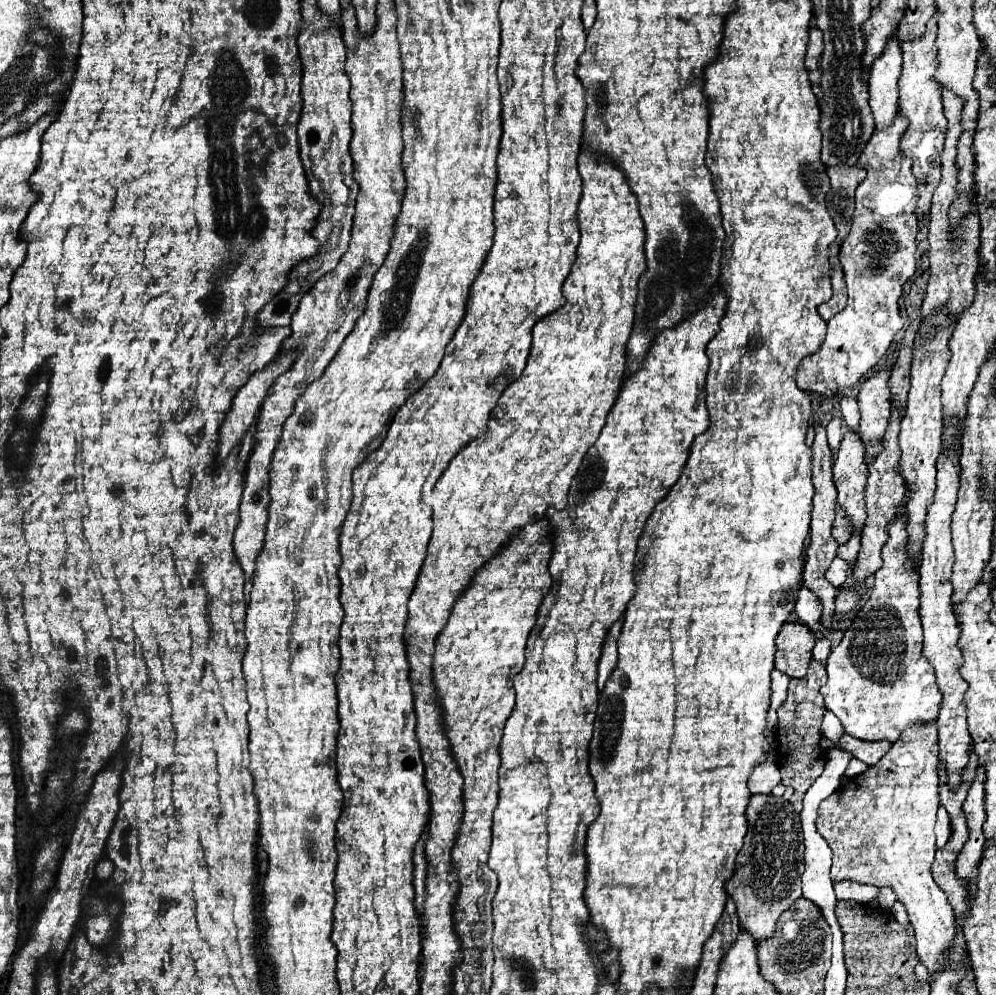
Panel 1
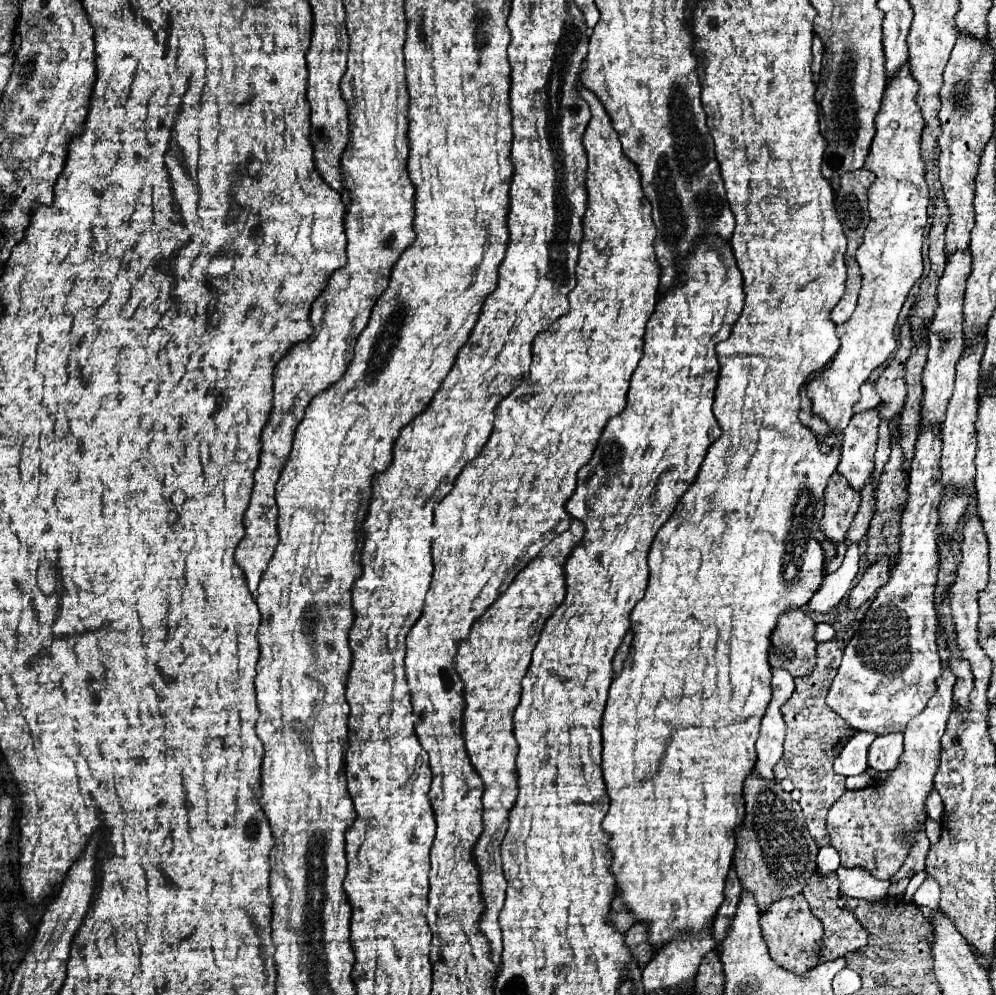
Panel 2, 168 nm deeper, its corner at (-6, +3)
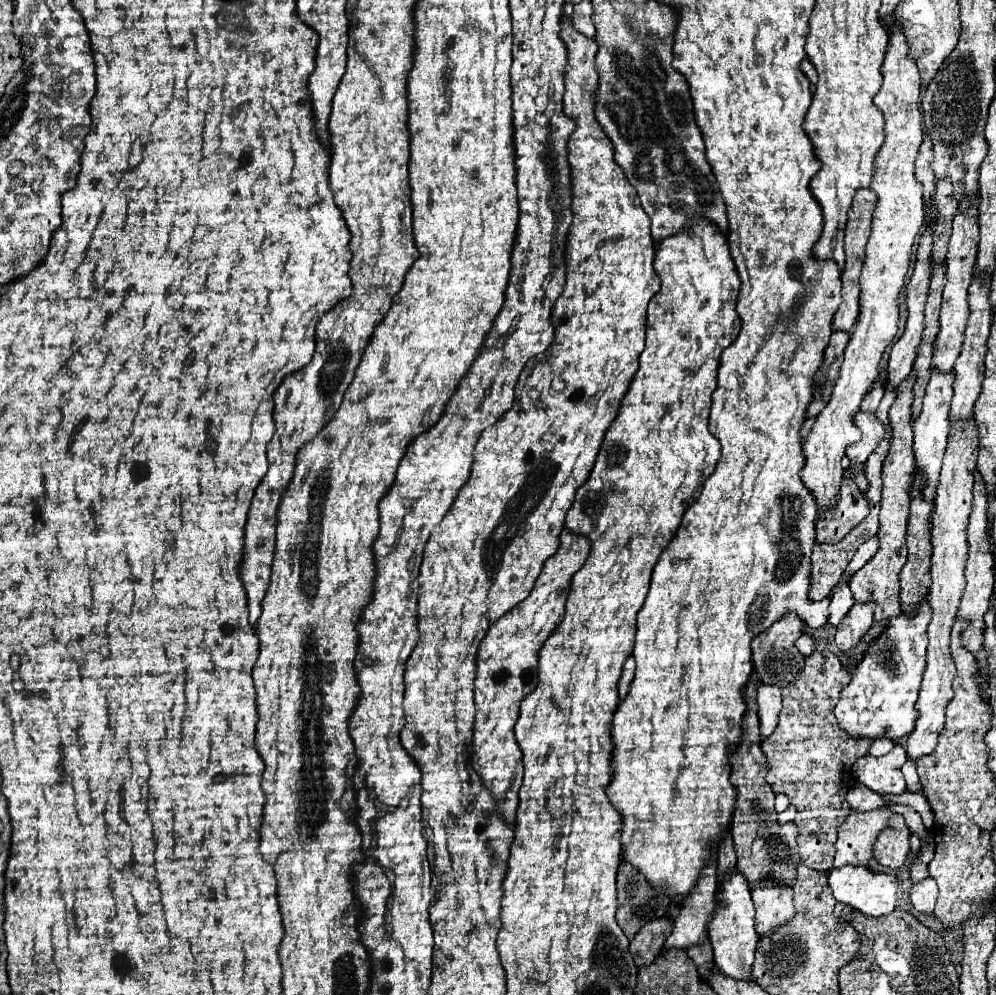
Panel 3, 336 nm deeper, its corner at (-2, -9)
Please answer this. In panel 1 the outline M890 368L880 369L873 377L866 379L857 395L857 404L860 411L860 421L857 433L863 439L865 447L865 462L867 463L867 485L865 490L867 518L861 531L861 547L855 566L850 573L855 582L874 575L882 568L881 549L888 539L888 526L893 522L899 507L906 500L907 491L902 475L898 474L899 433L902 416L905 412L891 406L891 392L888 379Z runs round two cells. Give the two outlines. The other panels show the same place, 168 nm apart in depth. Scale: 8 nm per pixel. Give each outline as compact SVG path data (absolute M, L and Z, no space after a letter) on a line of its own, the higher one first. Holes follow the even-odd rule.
M890 368L880 369L873 377L866 379L857 395L860 421L857 433L863 439L865 462L868 466L875 461L883 448L883 437L891 414L891 392L888 379Z
M891 408L890 420L888 428L884 432L883 448L880 454L867 471L867 485L865 490L867 518L864 528L861 531L861 547L858 553L855 566L852 567L850 573L855 582L874 575L876 571L882 568L881 549L888 539L888 526L893 522L899 507L903 506L906 500L907 491L904 486L902 475L898 474L898 461L900 456L899 450L899 433L901 428L902 416L905 412L897 408Z

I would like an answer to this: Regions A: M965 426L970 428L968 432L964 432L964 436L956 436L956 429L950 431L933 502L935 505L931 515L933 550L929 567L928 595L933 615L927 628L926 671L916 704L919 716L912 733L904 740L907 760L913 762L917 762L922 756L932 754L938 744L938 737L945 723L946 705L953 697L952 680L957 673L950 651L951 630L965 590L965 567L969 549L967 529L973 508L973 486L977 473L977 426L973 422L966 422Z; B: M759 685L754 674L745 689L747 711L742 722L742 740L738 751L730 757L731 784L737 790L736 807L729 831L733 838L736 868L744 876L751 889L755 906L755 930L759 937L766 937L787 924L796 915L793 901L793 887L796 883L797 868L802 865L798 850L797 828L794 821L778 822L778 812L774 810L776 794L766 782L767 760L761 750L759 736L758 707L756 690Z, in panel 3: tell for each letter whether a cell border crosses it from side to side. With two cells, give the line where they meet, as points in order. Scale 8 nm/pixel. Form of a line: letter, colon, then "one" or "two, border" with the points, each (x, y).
A: one
B: two, border (792, 888), (785, 884), (766, 880), (751, 889)

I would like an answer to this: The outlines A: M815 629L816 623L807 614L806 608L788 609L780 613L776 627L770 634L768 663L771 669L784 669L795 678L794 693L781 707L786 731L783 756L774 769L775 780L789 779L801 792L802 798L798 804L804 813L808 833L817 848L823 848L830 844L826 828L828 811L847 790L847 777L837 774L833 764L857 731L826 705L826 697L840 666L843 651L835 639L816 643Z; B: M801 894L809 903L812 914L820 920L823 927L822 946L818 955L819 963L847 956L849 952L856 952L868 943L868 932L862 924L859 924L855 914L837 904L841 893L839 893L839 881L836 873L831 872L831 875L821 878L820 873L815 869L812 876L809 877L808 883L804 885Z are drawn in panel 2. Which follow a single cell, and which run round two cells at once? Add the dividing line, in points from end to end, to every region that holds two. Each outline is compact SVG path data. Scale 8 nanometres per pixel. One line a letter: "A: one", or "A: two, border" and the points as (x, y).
A: two, border (817, 643), (813, 668), (806, 675), (798, 676), (795, 679)
B: one

